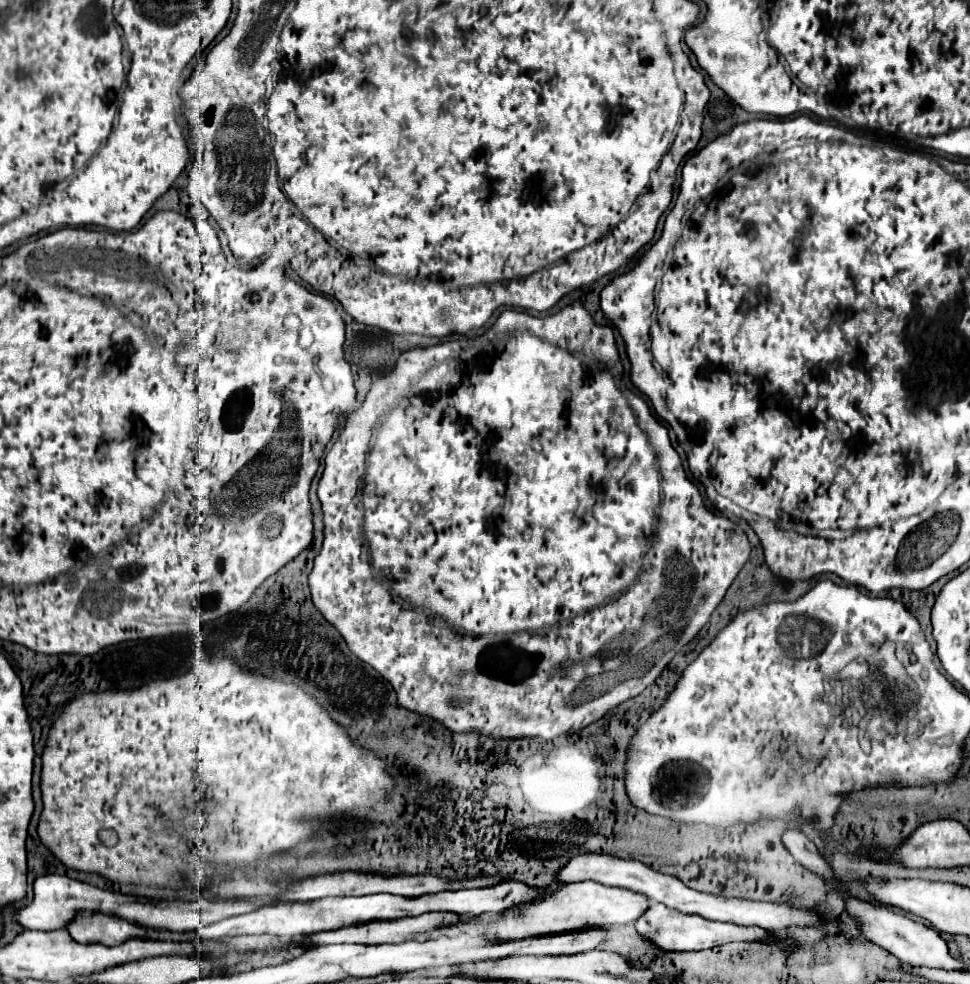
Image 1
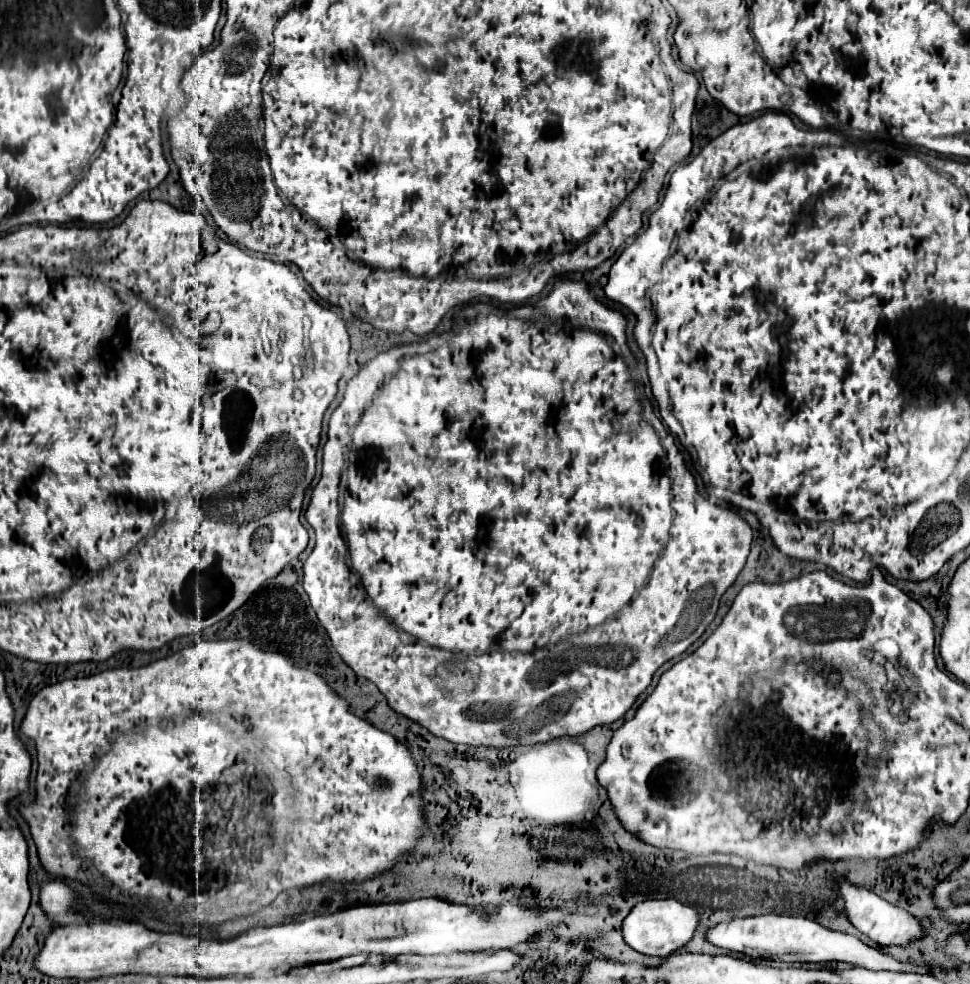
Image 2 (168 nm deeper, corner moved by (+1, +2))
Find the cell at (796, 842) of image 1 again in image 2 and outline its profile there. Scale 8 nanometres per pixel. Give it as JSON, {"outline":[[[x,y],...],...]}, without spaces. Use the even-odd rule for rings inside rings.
{"outline":[[[840,882],[840,892],[846,900],[846,912],[848,912],[850,922],[862,934],[866,934],[870,940],[874,940],[878,944],[898,944],[898,946],[902,946],[902,944],[908,944],[910,940],[916,940],[916,938],[922,936],[922,926],[914,916],[910,916],[906,910],[898,908],[896,904],[890,904],[890,902],[882,900],[874,892],[852,886],[848,882]]]}

